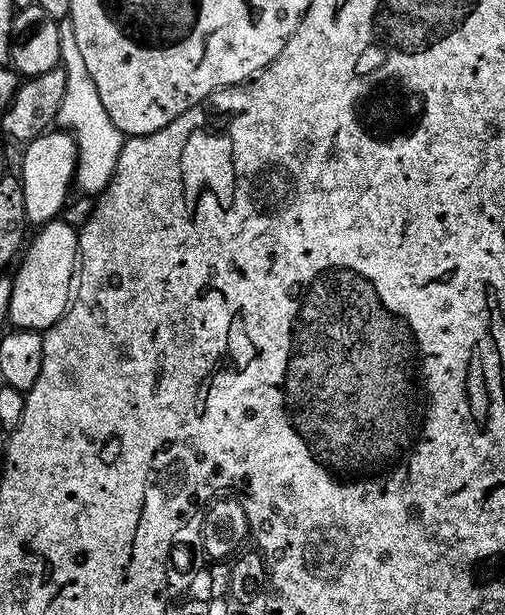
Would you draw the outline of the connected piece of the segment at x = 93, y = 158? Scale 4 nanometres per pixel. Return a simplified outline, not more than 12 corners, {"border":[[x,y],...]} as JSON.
{"border":[[69,19],[57,123],[77,147],[76,190],[105,190],[126,136],[107,117]]}

